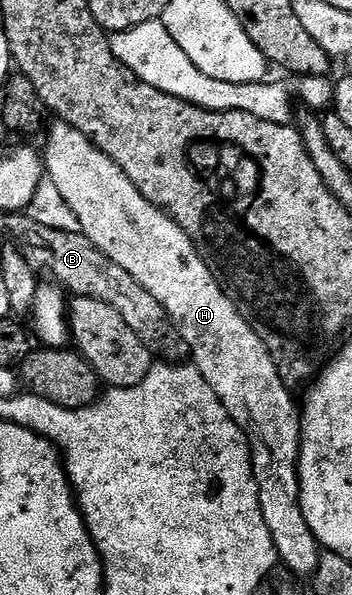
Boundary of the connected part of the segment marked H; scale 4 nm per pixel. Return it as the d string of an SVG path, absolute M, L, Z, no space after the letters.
M59 119L53 120L53 125L47 126L48 138L42 148L42 160L46 170L46 177L51 180L62 199L69 204L70 210L78 217L81 232L87 236L94 246L98 247L105 256L128 271L162 303L168 313L168 318L176 327L181 342L192 352L191 364L206 379L206 383L218 395L222 407L234 419L236 426L248 436L248 444L252 451L252 470L254 479L258 483L258 503L262 507L262 519L266 519L266 527L270 527L270 539L274 539L277 558L282 562L283 568L296 574L297 578L311 578L313 571L318 567L318 559L322 546L316 536L310 531L306 523L306 515L302 515L300 502L300 418L301 410L298 401L292 398L293 390L278 375L278 367L266 347L262 343L260 334L240 314L234 302L222 291L222 287L214 279L210 267L201 259L200 252L194 243L178 227L173 217L168 216L163 209L150 203L130 183L130 179L92 142L82 131L70 127L70 123Z

